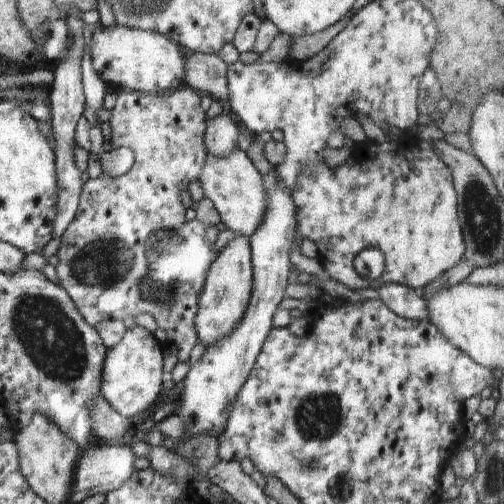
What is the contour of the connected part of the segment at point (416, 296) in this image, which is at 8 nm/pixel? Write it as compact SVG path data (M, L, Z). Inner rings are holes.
M394 283L383 284L376 291L394 314L412 320L427 320L428 309L420 291L413 291L404 285Z

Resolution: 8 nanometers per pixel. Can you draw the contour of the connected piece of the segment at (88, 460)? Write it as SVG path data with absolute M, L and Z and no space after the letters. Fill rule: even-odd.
M109 443L81 451L72 492L107 494L128 481L135 471L136 456L128 445Z

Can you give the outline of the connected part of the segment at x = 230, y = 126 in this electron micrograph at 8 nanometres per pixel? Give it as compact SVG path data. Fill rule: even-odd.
M228 111L205 121L203 141L208 153L221 157L229 155L237 146L238 134L242 132L237 119Z

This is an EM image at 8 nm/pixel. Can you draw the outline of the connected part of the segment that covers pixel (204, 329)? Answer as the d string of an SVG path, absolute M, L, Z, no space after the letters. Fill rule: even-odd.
M235 235L214 259L205 278L195 316L197 337L205 347L213 346L232 334L245 315L253 287L253 264L249 238Z

